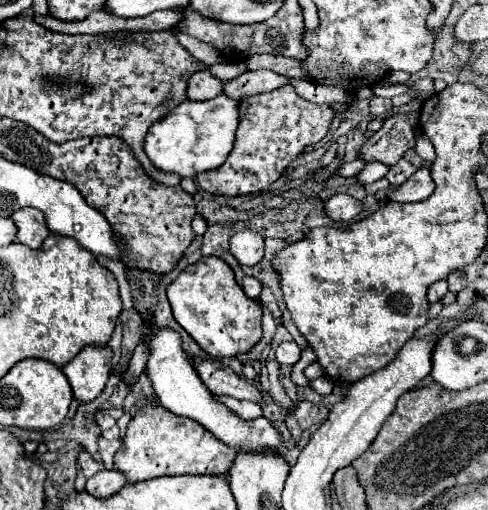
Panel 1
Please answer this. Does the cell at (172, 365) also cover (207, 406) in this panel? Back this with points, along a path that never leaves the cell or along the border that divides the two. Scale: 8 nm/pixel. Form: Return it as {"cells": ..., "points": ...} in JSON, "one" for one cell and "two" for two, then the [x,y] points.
{"cells":"one","points":[[185,387]]}

